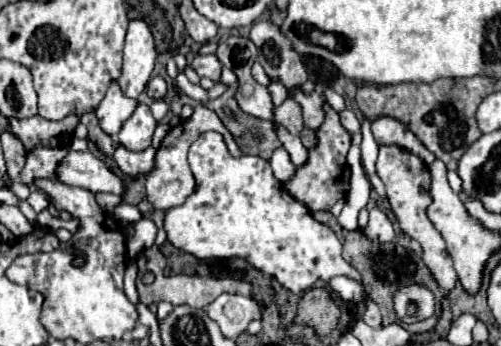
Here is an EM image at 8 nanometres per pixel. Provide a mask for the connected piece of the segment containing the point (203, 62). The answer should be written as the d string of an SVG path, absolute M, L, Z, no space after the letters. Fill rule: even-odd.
M197 55L191 63L191 67L197 71L199 77L209 77L211 81L219 81L221 75L221 63L217 59L217 55Z

